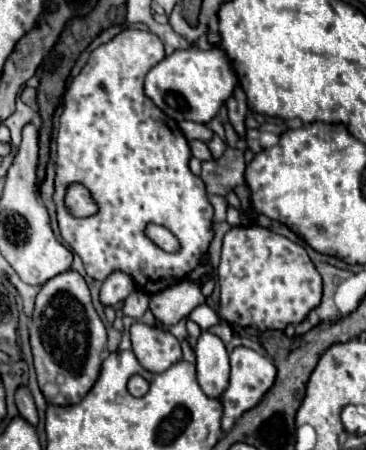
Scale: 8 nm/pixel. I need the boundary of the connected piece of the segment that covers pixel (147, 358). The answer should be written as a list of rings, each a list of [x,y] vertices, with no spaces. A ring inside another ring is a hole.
[[[134,322],[130,328],[130,340],[138,362],[150,372],[164,372],[172,362],[182,358],[180,342],[162,326]]]

